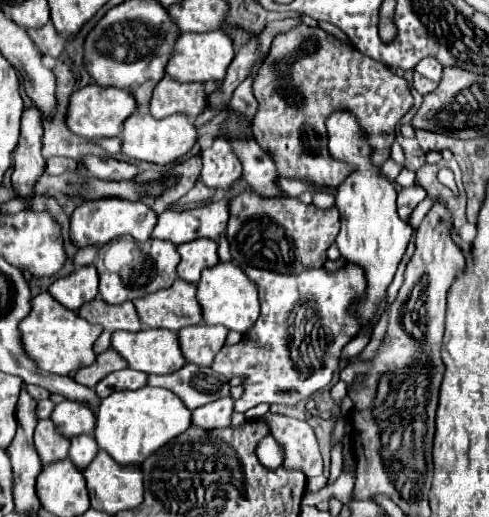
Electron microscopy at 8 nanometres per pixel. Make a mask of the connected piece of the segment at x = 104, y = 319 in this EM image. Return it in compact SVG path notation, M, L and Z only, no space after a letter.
M94 299L86 305L82 305L78 309L78 315L82 319L86 319L88 323L104 327L102 335L94 343L94 353L96 355L110 347L110 335L114 331L118 331L118 329L122 329L122 331L142 329L142 325L138 321L138 315L136 315L136 309L130 301L126 301L122 305L106 305L102 299Z

